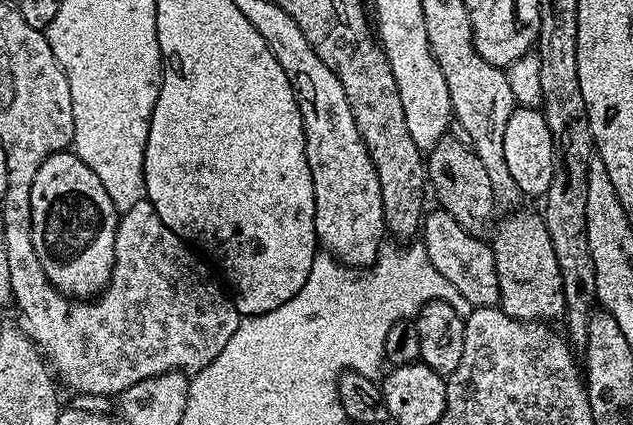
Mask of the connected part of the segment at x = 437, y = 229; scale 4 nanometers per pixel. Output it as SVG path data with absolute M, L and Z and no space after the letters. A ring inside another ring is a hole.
M434 208L434 211L425 215L424 221L420 227L420 245L428 252L428 260L464 300L470 302L471 307L476 306L498 306L500 299L498 297L498 277L496 276L496 260L494 251L483 239L472 236L457 220L446 210Z

